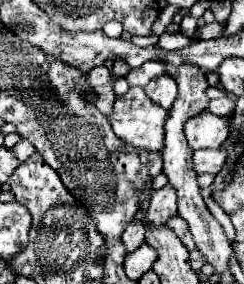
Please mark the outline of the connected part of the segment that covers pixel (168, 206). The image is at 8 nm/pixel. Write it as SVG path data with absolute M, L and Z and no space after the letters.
M168 184L152 196L146 220L148 220L150 228L164 226L168 222L168 218L174 214L176 214L176 190Z

